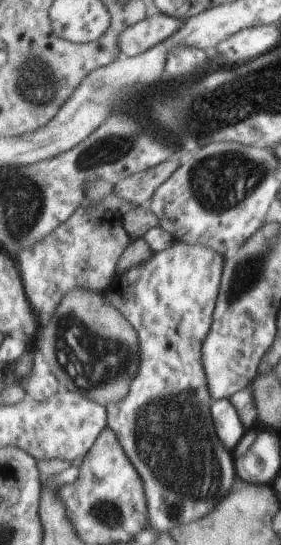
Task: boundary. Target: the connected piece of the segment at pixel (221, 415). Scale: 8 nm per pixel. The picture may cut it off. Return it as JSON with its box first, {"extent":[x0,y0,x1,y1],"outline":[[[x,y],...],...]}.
{"extent":[211,398,248,449],"outline":[[[222,398],[213,402],[211,414],[216,425],[217,436],[223,446],[234,449],[240,443],[242,435],[248,431],[240,419],[237,408],[229,399]]]}

